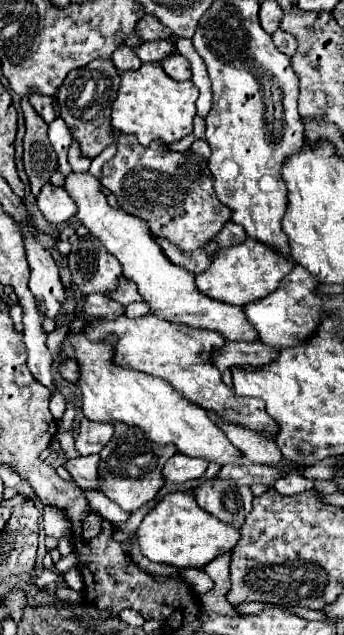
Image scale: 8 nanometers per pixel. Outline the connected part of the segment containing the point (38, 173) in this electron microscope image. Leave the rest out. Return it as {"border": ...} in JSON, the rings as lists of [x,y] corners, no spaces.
{"border":[[[23,98],[21,108],[25,116],[25,126],[27,126],[23,164],[25,164],[29,184],[31,184],[31,194],[37,198],[41,188],[51,182],[51,174],[57,168],[57,154],[47,138],[47,124],[31,108],[27,98]]]}

